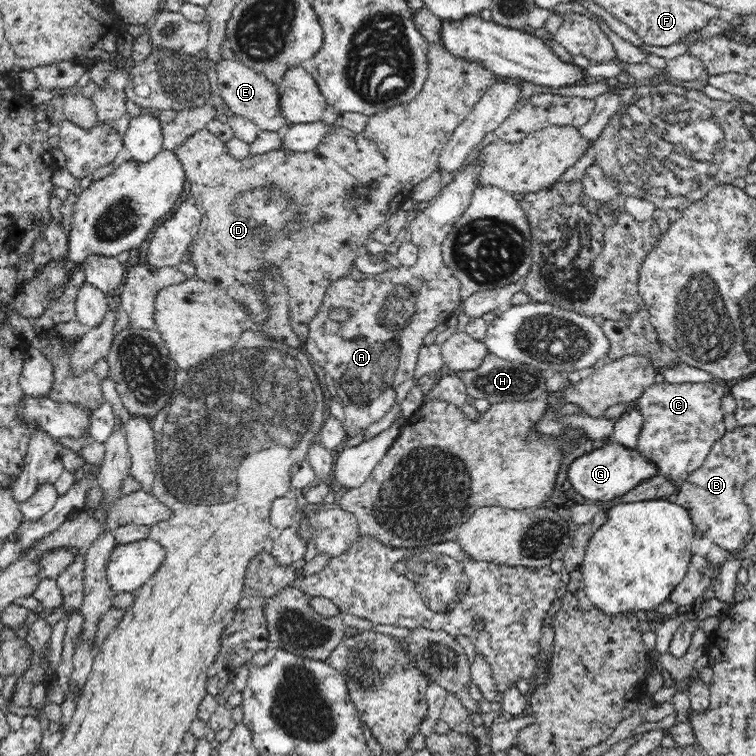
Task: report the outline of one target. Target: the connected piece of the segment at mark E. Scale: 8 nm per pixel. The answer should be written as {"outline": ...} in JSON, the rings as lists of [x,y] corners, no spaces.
{"outline":[[[222,59],[217,62],[215,70],[218,92],[234,115],[250,120],[260,131],[279,132],[288,128],[283,112],[280,111],[280,95],[276,84],[236,59]]]}

